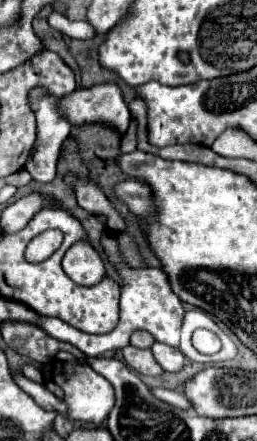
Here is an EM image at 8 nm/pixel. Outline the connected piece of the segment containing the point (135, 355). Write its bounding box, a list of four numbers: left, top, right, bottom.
[122,346,164,376]

